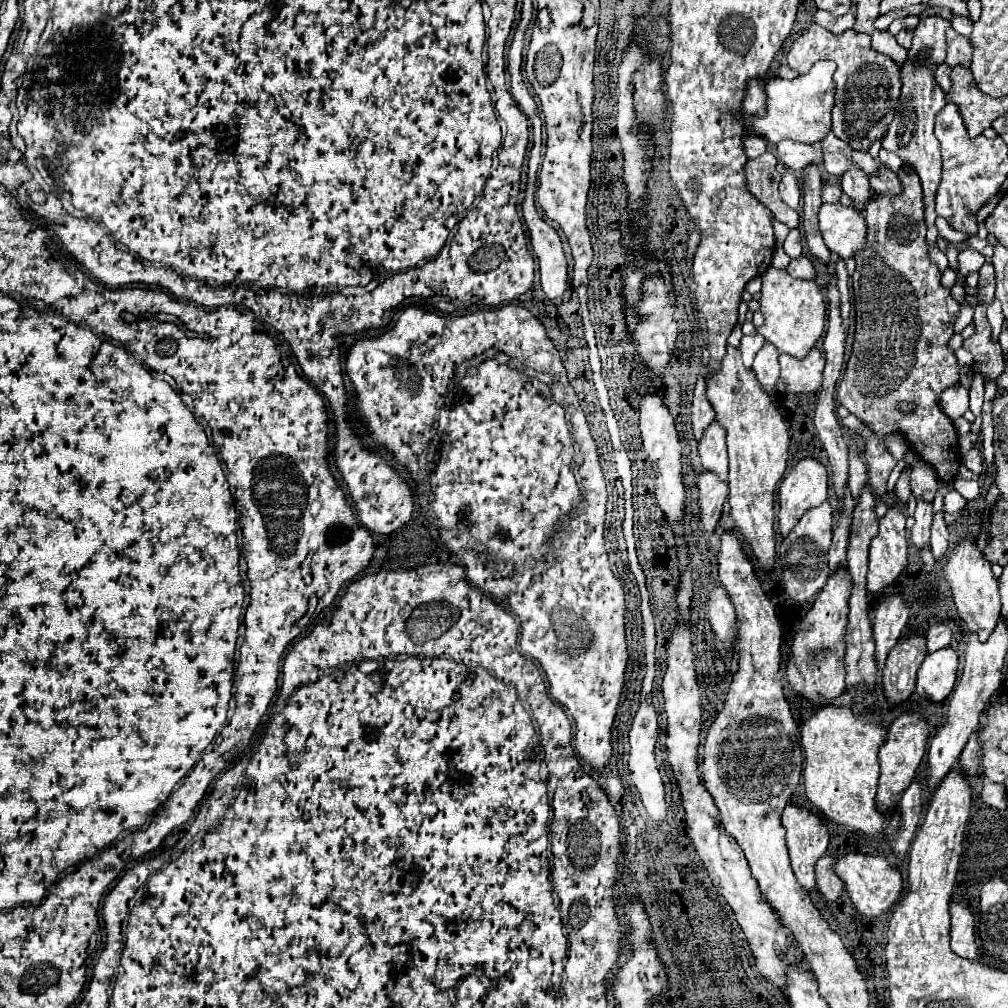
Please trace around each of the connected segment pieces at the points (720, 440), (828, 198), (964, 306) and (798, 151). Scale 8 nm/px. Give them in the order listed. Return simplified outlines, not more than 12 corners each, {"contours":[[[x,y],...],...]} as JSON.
{"contours":[[[719,423],[703,433],[699,457],[703,471],[727,483],[727,445]],[[825,185],[823,203],[837,203],[841,197],[839,185]],[[961,303],[955,319],[955,333],[961,333],[971,321],[975,307]],[[781,141],[775,155],[787,169],[823,165],[819,145]]]}

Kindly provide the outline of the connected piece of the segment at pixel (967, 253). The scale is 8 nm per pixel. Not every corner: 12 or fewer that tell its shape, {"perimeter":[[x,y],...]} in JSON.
{"perimeter":[[975,249],[959,253],[959,275],[981,269],[985,257]]}

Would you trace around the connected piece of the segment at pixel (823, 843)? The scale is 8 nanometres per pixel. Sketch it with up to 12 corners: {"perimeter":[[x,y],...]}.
{"perimeter":[[809,809],[781,813],[797,881],[815,889],[815,863],[829,833]]}

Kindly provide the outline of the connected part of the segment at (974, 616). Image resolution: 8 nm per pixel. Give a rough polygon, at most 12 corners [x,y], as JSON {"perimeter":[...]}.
{"perimeter":[[963,539],[943,565],[961,621],[981,641],[1001,599],[991,563]]}

